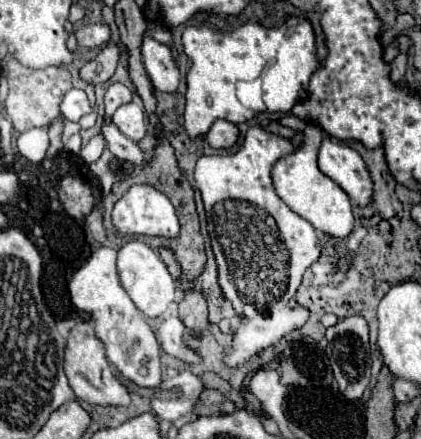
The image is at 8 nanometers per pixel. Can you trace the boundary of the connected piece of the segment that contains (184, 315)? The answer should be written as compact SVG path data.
M197 288L183 294L183 302L179 302L179 318L193 336L201 336L209 328L207 300Z

